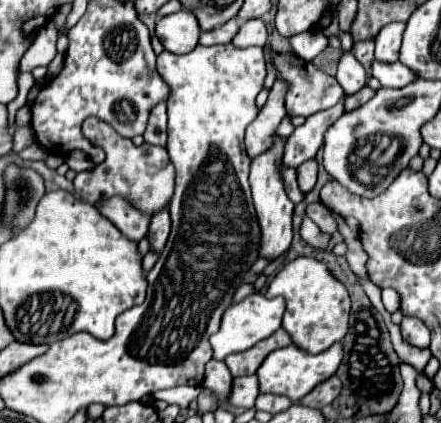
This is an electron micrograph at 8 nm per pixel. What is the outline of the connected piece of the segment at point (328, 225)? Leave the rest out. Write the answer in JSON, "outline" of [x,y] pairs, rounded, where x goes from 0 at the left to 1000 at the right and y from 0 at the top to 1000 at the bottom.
{"outline":[[[707,480],[707,485],[694,489],[694,508],[721,532],[721,541],[726,541],[730,551],[739,551],[739,556],[762,551],[762,522],[757,522],[757,513],[744,504],[739,489]]]}

